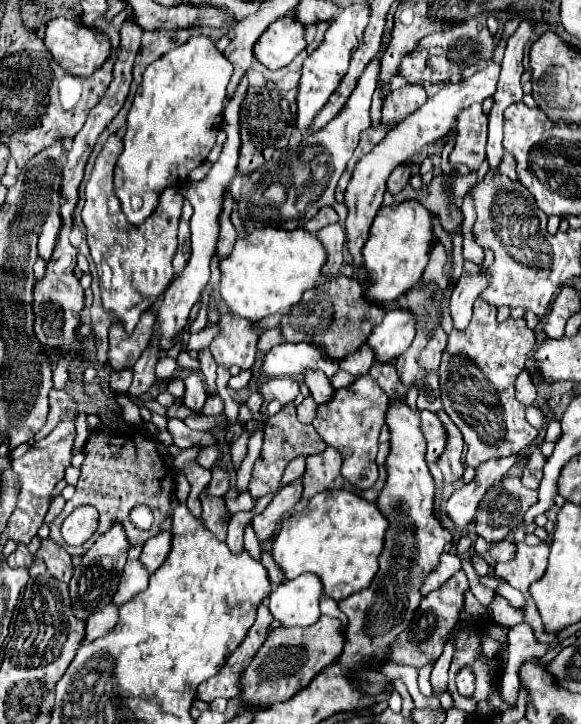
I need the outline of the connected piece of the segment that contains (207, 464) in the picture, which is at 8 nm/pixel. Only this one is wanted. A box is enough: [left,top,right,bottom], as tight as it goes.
[198,446,222,469]

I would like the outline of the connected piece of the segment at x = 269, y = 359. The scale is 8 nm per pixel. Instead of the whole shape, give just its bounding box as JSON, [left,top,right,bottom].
[262,343,338,377]

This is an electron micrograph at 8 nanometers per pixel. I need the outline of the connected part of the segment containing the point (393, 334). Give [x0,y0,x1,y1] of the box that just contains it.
[366,309,416,363]

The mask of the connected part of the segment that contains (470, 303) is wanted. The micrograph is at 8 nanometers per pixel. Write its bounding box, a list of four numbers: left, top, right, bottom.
[450,271,490,329]

